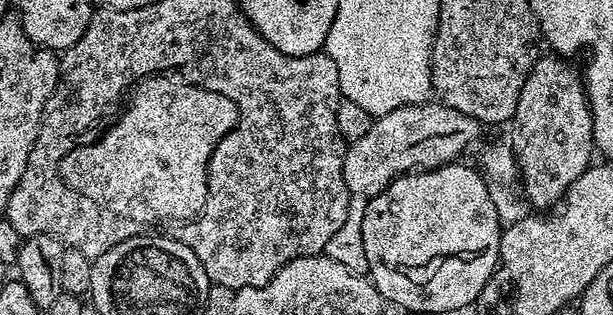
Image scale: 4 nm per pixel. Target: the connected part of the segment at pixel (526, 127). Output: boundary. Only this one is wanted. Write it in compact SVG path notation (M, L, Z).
M556 53L542 54L527 81L523 81L523 93L519 93L519 105L515 105L512 127L513 157L519 175L521 171L526 197L537 209L558 206L571 185L583 177L595 156L593 118L579 67Z

